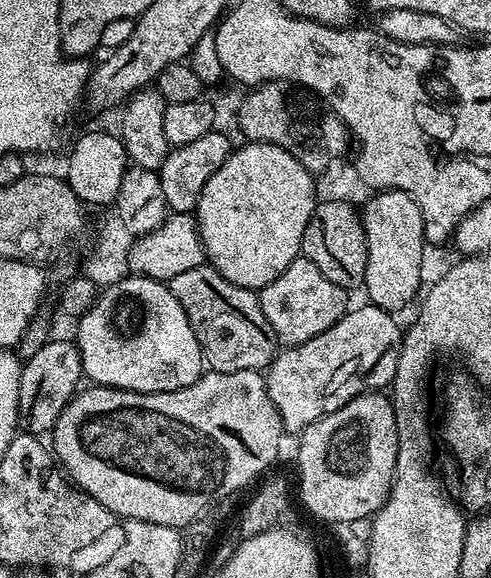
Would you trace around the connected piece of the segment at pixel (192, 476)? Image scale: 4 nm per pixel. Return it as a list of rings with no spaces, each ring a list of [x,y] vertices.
[[[207,370],[197,382],[172,392],[84,387],[71,397],[65,410],[61,410],[49,433],[49,444],[54,459],[63,463],[62,471],[113,515],[182,530],[212,505],[226,501],[229,498],[226,496],[241,491],[246,484],[254,485],[264,475],[262,472],[278,458],[283,436],[285,429],[277,414],[277,406],[273,406],[267,393],[262,371]]]

